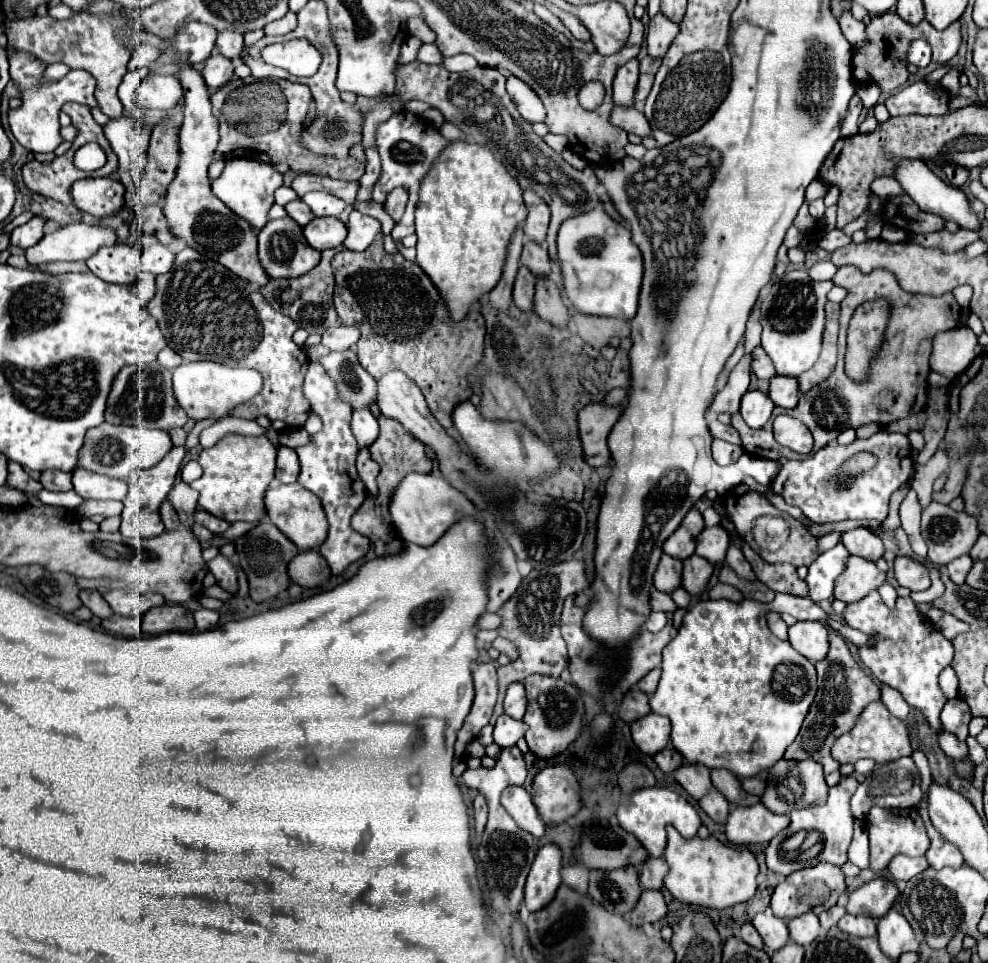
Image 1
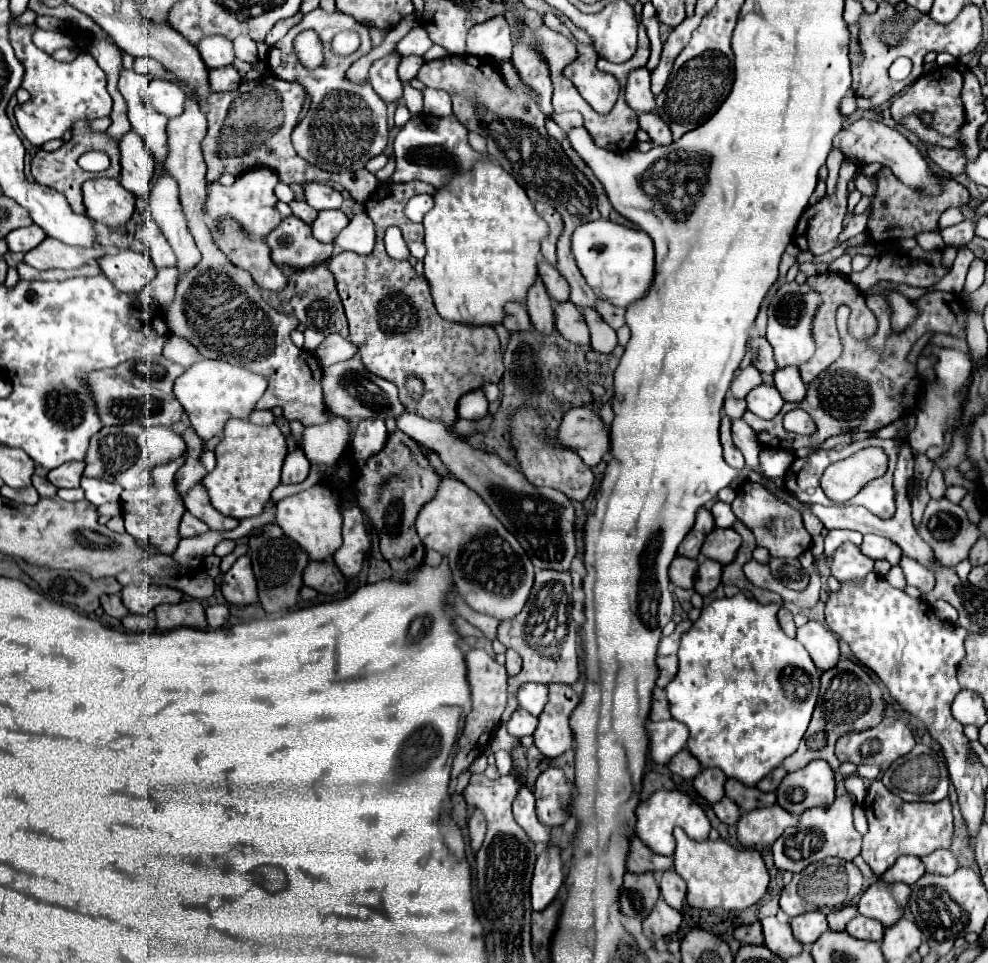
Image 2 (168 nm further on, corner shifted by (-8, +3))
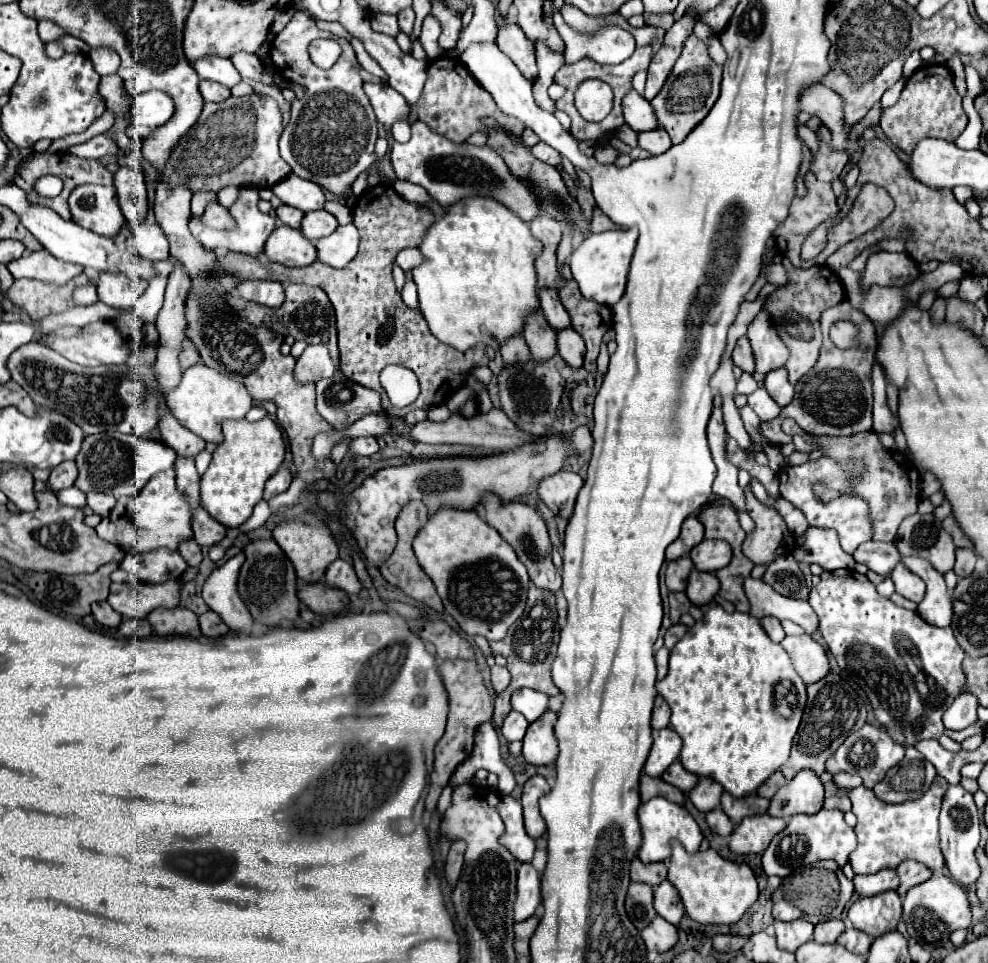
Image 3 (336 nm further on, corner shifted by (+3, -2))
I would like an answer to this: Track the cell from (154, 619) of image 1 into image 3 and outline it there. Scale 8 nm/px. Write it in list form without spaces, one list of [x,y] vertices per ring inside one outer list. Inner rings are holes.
[[[175,607],[175,609],[155,609],[147,615],[153,631],[159,637],[165,635],[183,635],[183,637],[201,637],[197,615],[191,609]]]

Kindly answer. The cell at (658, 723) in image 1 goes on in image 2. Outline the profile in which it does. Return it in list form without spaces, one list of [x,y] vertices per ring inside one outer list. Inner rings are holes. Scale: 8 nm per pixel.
[[[670,718],[666,722],[648,722],[648,734],[650,734],[650,756],[656,764],[666,766],[678,750],[686,748],[688,742],[688,728]]]

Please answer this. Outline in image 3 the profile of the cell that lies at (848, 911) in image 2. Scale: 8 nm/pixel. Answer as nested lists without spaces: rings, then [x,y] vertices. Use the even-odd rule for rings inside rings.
[[[829,919],[815,925],[815,941],[817,943],[835,943],[837,937],[843,933],[845,925],[841,919]]]

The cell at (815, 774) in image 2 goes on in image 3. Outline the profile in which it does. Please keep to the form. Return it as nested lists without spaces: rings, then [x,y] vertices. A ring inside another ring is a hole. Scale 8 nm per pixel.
[[[799,771],[771,799],[769,815],[789,819],[797,813],[819,813],[823,807],[823,783],[813,771]]]

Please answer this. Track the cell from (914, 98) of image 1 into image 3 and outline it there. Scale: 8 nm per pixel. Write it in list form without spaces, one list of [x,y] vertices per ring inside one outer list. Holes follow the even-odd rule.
[[[927,63],[917,69],[905,83],[899,101],[881,113],[881,129],[887,139],[911,155],[919,139],[937,137],[955,141],[967,127],[967,115],[961,107],[961,95],[955,91],[953,73],[941,63]]]

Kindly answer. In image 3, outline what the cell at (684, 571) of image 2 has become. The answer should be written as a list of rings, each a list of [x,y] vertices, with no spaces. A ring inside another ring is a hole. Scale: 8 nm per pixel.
[[[689,557],[669,561],[667,571],[665,571],[665,583],[667,583],[669,591],[685,591],[691,569],[693,569],[693,561]]]

